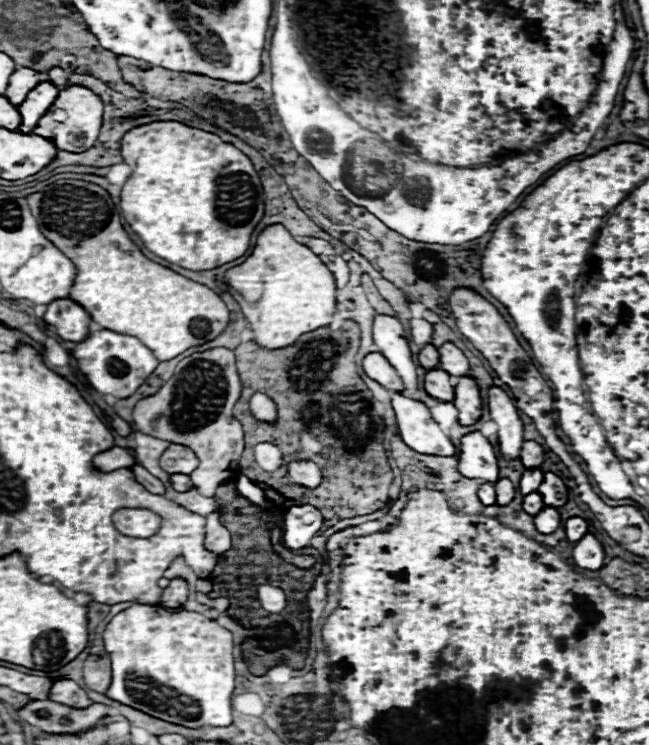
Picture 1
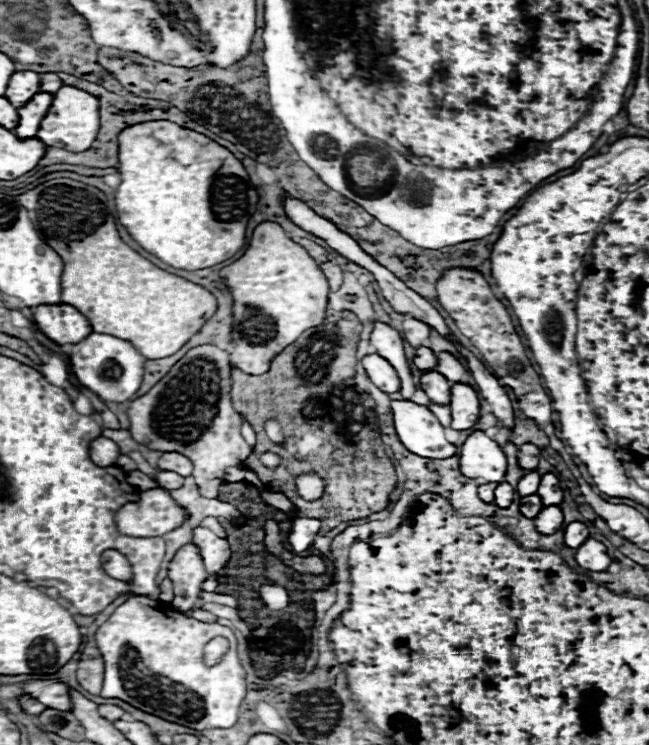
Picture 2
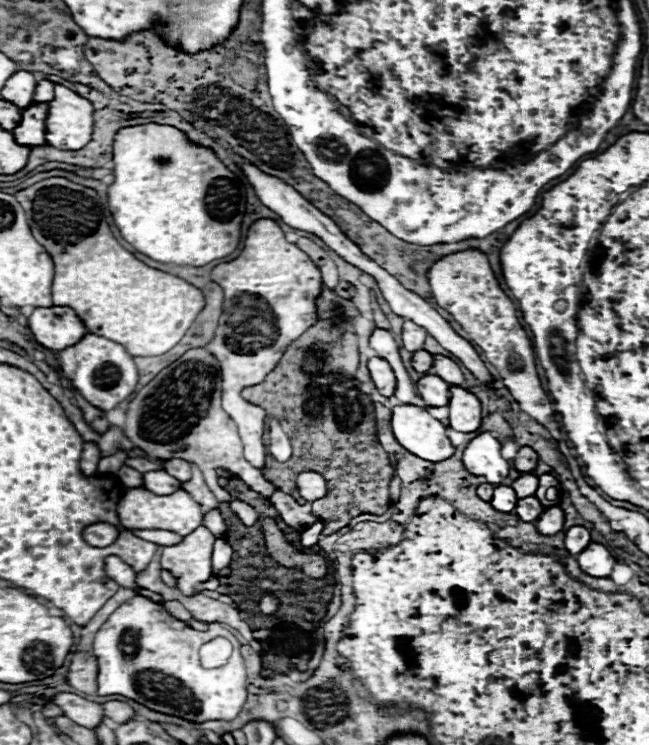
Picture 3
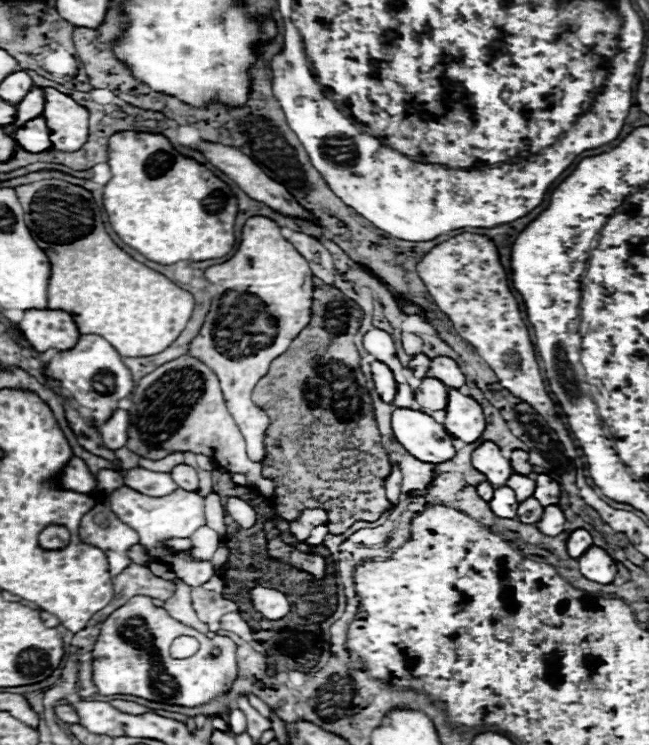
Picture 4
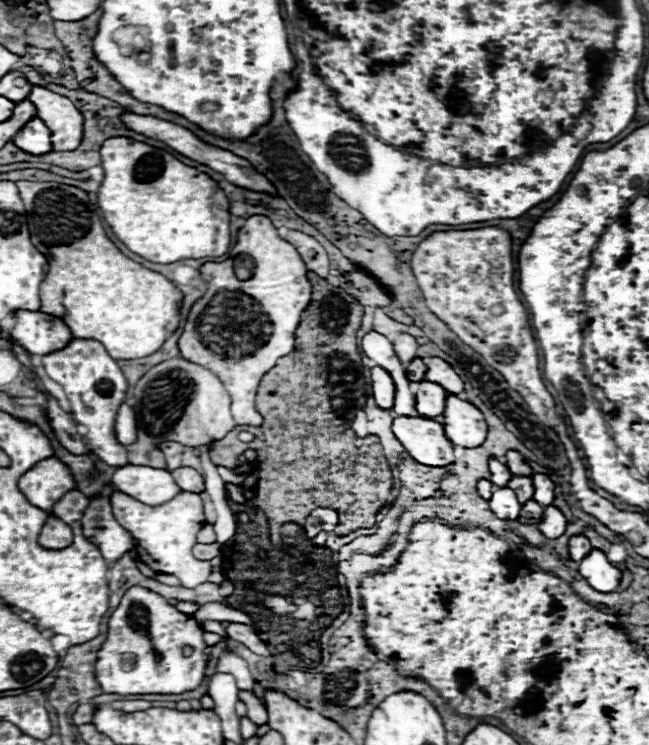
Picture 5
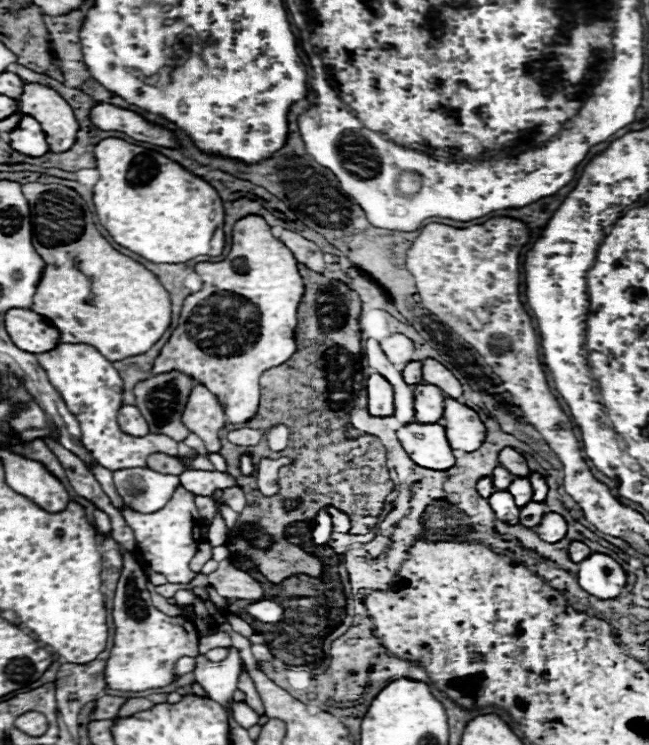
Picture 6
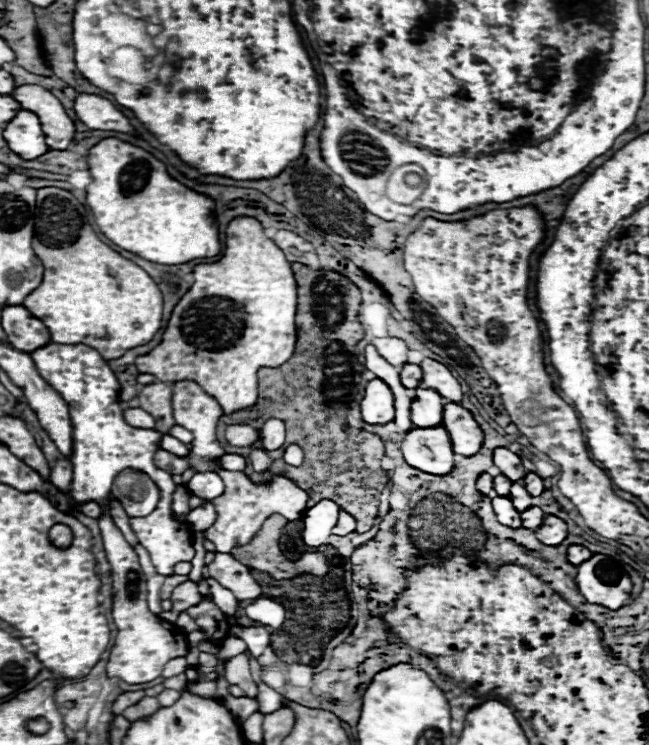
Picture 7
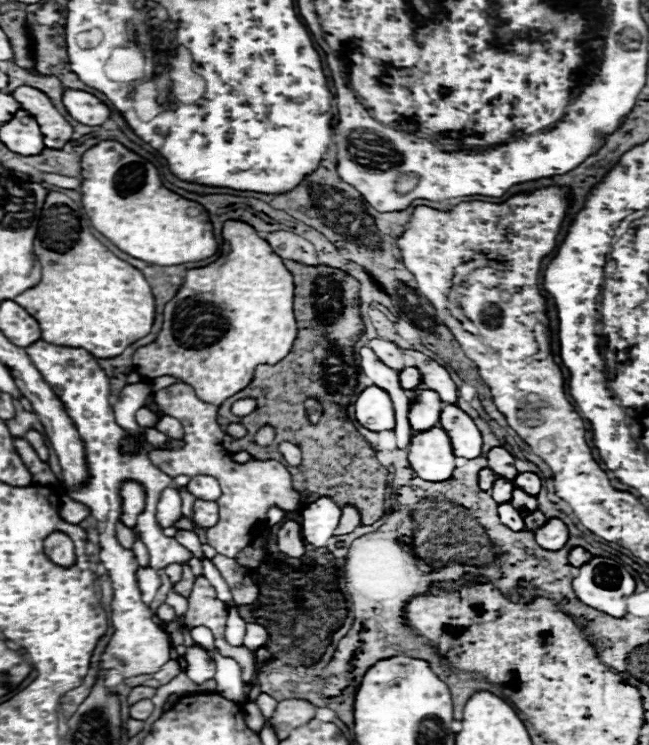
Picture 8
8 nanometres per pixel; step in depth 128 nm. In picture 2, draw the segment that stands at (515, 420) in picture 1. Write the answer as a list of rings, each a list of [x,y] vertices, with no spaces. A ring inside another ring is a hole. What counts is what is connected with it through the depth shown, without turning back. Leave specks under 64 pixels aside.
[[[460,346],[460,352],[468,358],[468,368],[472,370],[472,376],[482,392],[482,396],[492,404],[492,414],[496,416],[496,420],[506,426],[506,428],[514,428],[514,410],[512,410],[512,402],[506,394],[506,390],[500,386],[498,378],[492,376],[484,364],[472,356],[464,346]]]

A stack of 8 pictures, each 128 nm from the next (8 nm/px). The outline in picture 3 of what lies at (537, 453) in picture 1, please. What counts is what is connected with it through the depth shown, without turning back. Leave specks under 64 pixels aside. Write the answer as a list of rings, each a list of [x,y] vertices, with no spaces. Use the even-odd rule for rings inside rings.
[[[522,446],[514,458],[514,468],[518,472],[532,472],[538,464],[538,454],[530,446]]]

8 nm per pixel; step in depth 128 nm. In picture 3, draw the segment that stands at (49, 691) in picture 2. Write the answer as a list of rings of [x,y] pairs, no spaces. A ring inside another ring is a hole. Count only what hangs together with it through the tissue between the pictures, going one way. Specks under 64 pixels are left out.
[[[58,692],[50,698],[50,702],[58,704],[62,708],[62,712],[76,724],[86,726],[86,728],[94,728],[100,724],[100,720],[104,718],[102,712],[102,704],[96,702],[88,702],[84,698],[80,698],[78,694],[72,692]]]

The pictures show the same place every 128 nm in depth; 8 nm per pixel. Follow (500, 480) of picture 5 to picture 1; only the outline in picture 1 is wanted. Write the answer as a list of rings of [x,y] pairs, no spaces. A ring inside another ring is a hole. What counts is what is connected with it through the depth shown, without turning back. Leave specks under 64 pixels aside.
[[[470,432],[462,436],[458,470],[466,478],[482,478],[486,482],[498,480],[498,458],[492,444],[482,436],[482,432]]]

